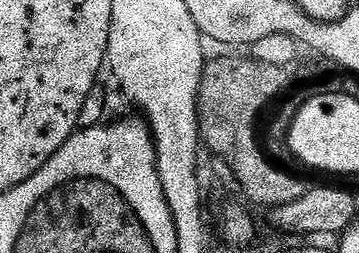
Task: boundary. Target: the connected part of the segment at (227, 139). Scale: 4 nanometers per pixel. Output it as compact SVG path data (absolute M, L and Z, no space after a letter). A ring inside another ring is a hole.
M213 59L205 65L201 78L201 92L197 98L197 117L201 121L201 137L206 148L214 152L216 158L227 161L231 173L235 173L235 181L239 181L241 195L249 198L257 207L272 209L279 205L291 205L291 201L299 201L305 196L307 184L293 175L288 175L278 164L274 163L263 150L262 140L257 140L257 118L265 111L265 106L274 99L280 100L294 86L294 72L279 65L263 65L259 60L246 59Z

